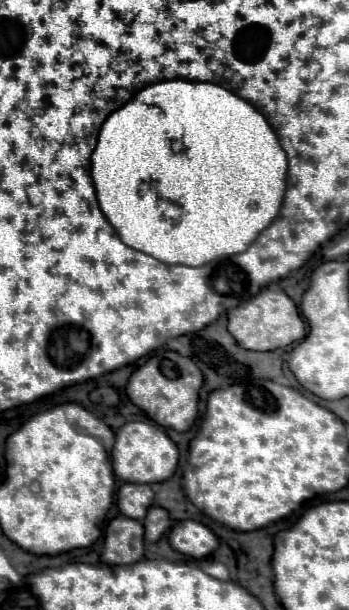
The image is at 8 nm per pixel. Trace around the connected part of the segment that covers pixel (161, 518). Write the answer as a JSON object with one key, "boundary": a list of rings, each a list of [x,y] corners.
{"boundary":[[[151,506],[149,514],[143,520],[145,526],[145,540],[147,542],[157,542],[169,528],[171,528],[171,520],[165,508],[159,506]]]}

